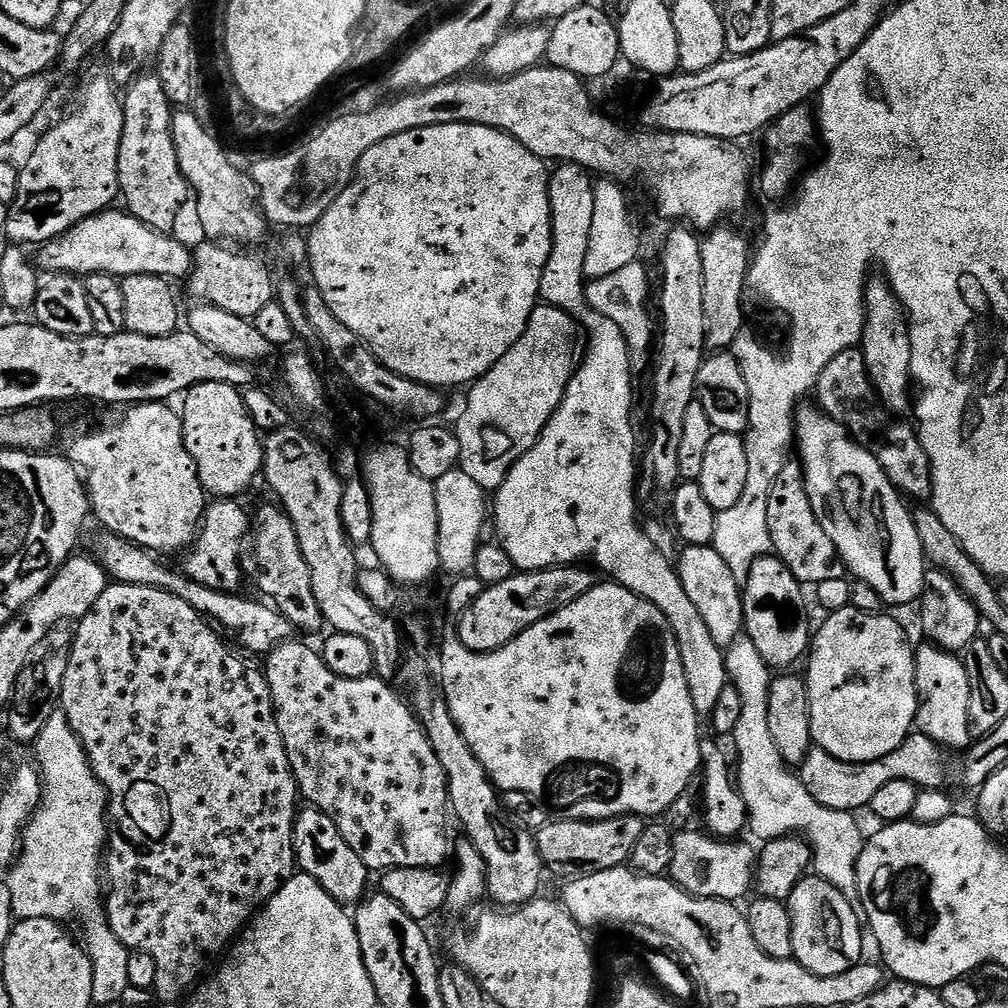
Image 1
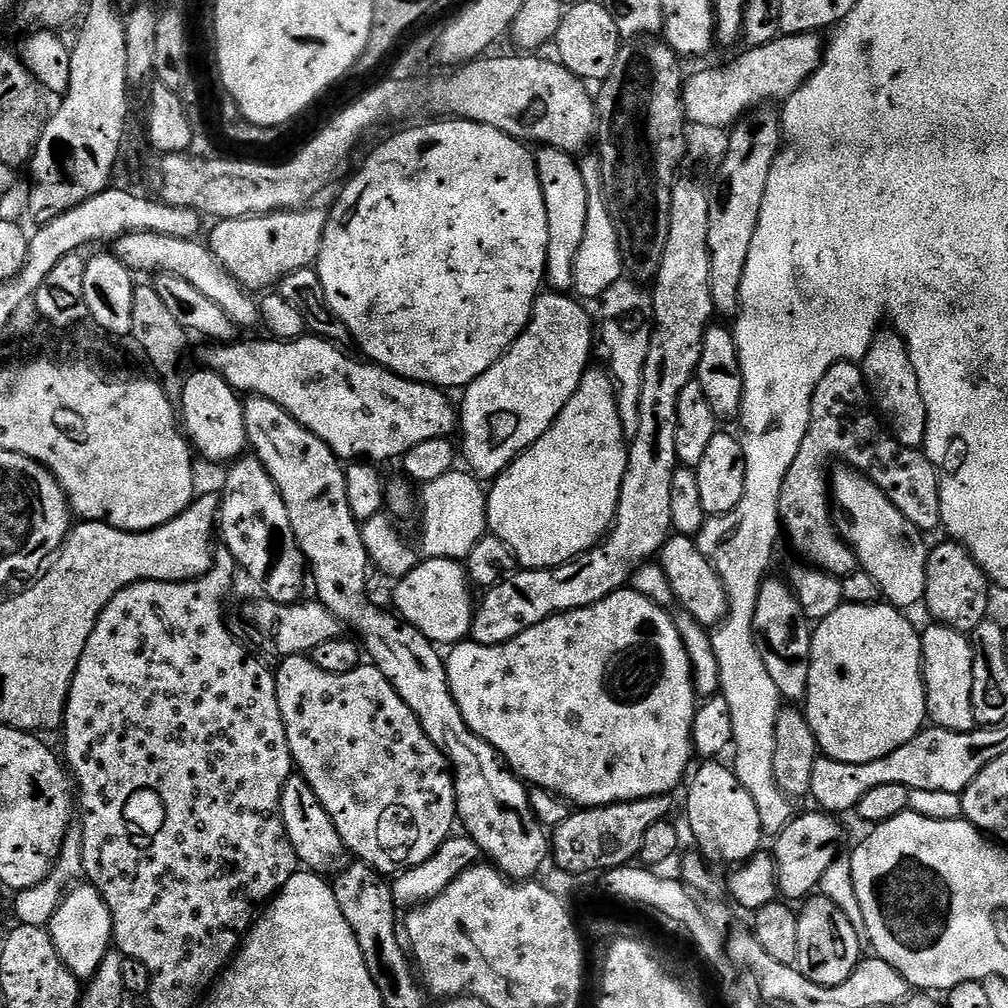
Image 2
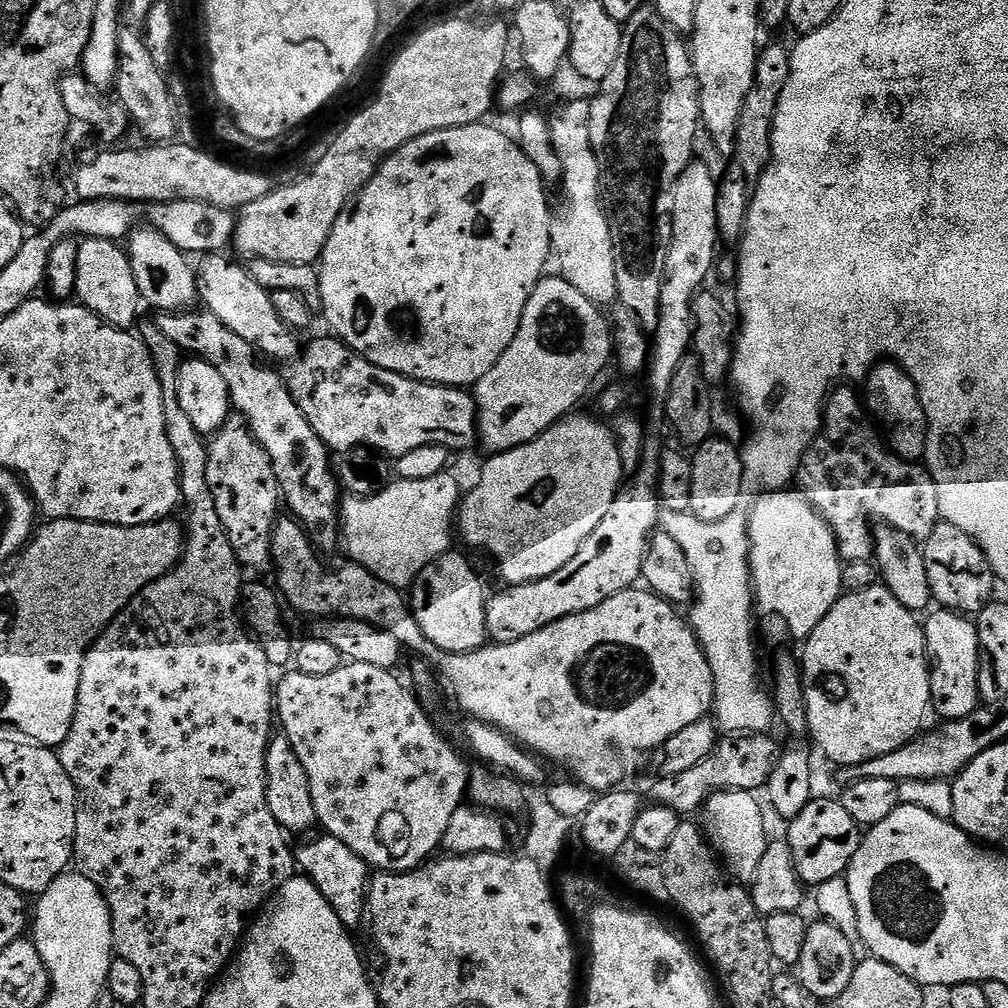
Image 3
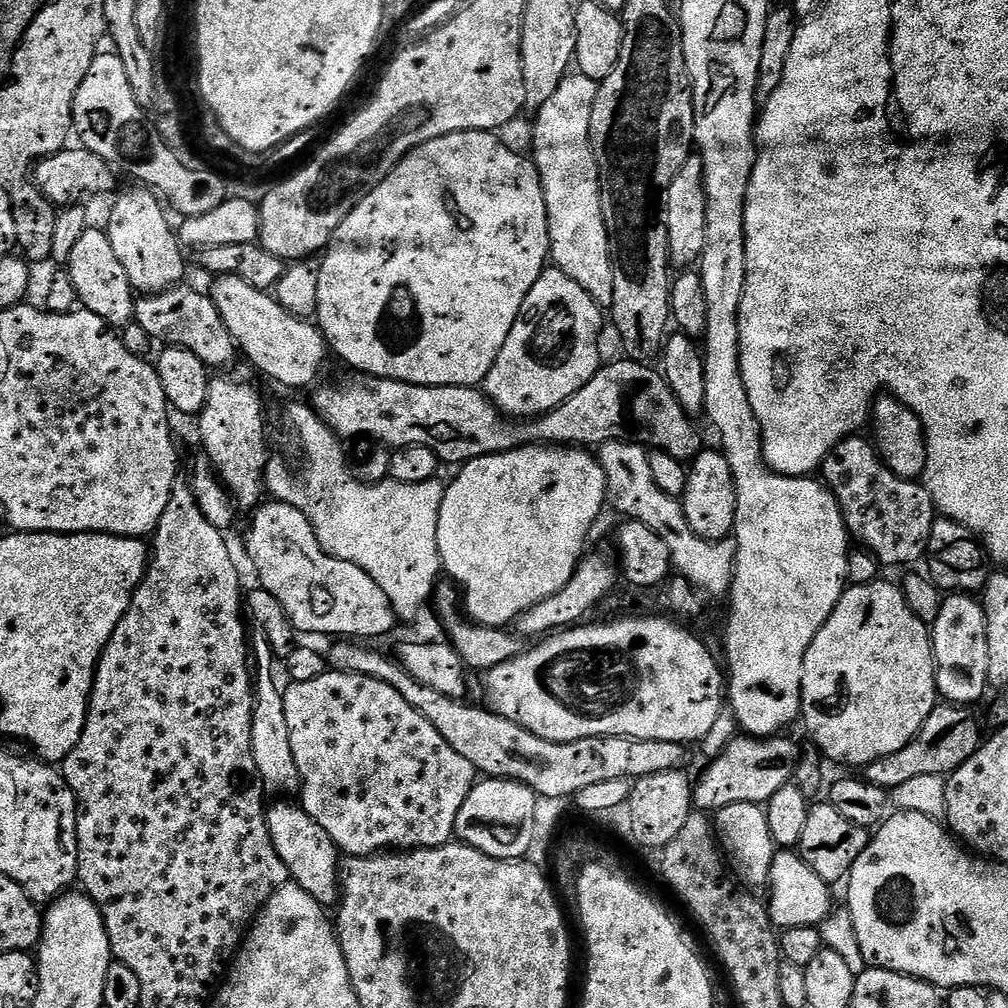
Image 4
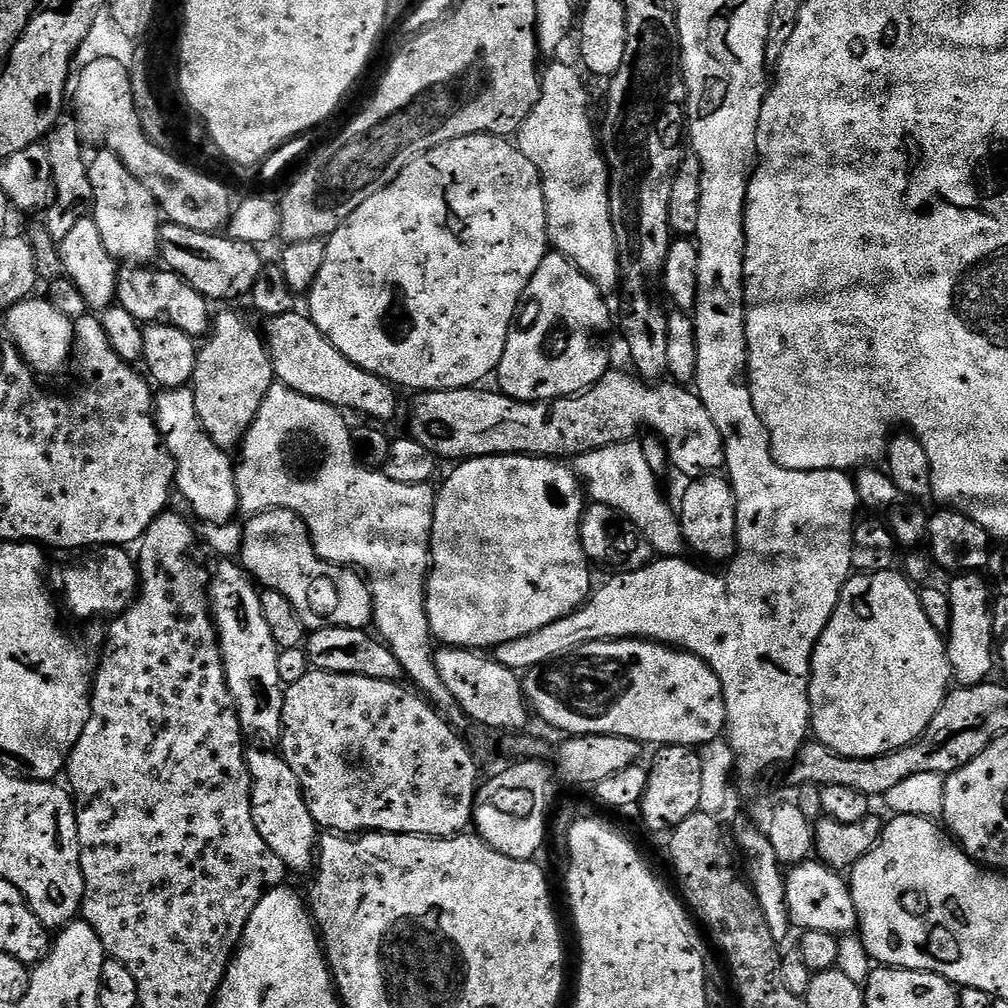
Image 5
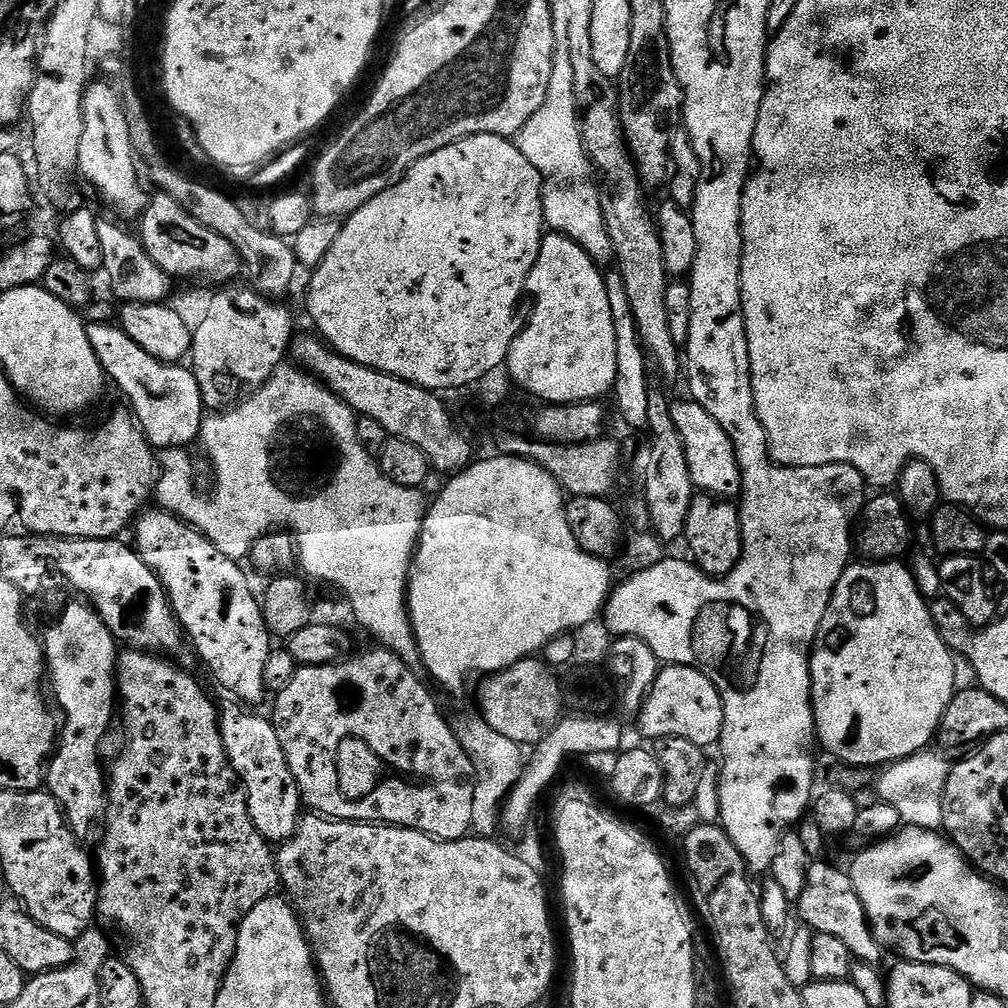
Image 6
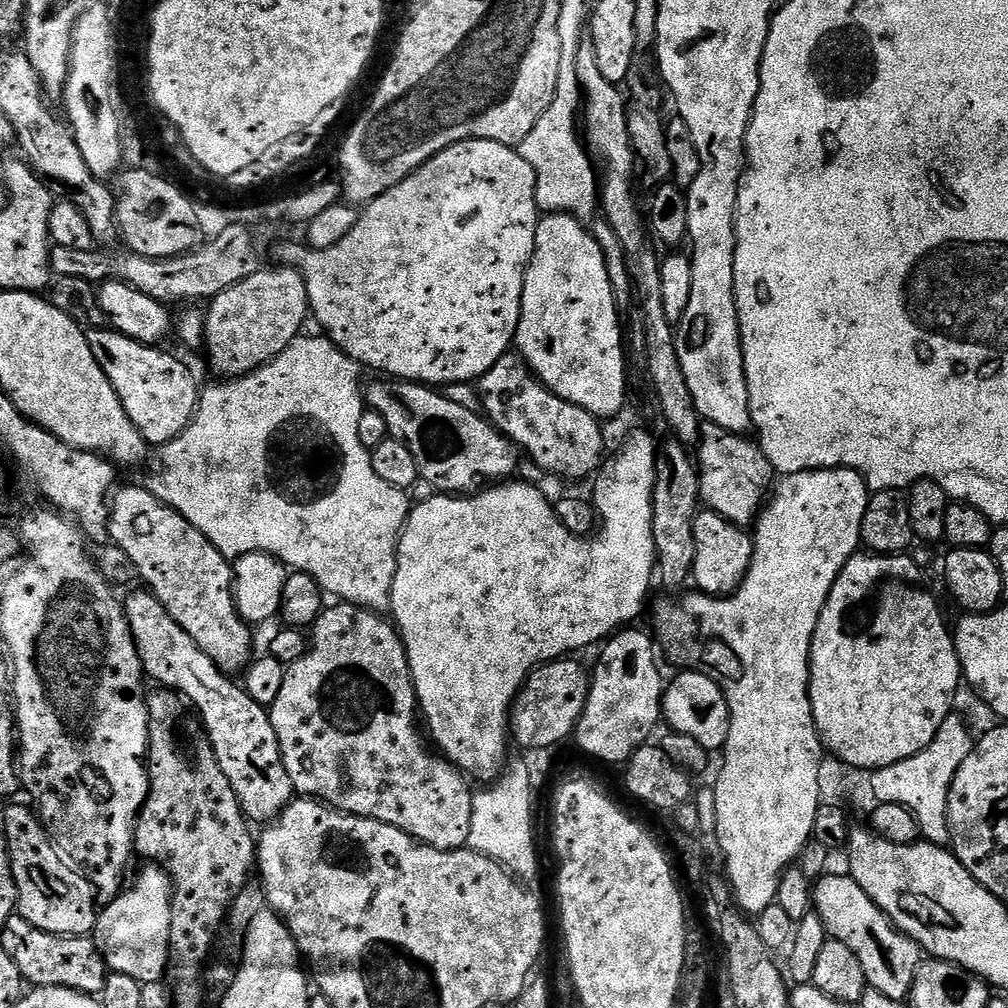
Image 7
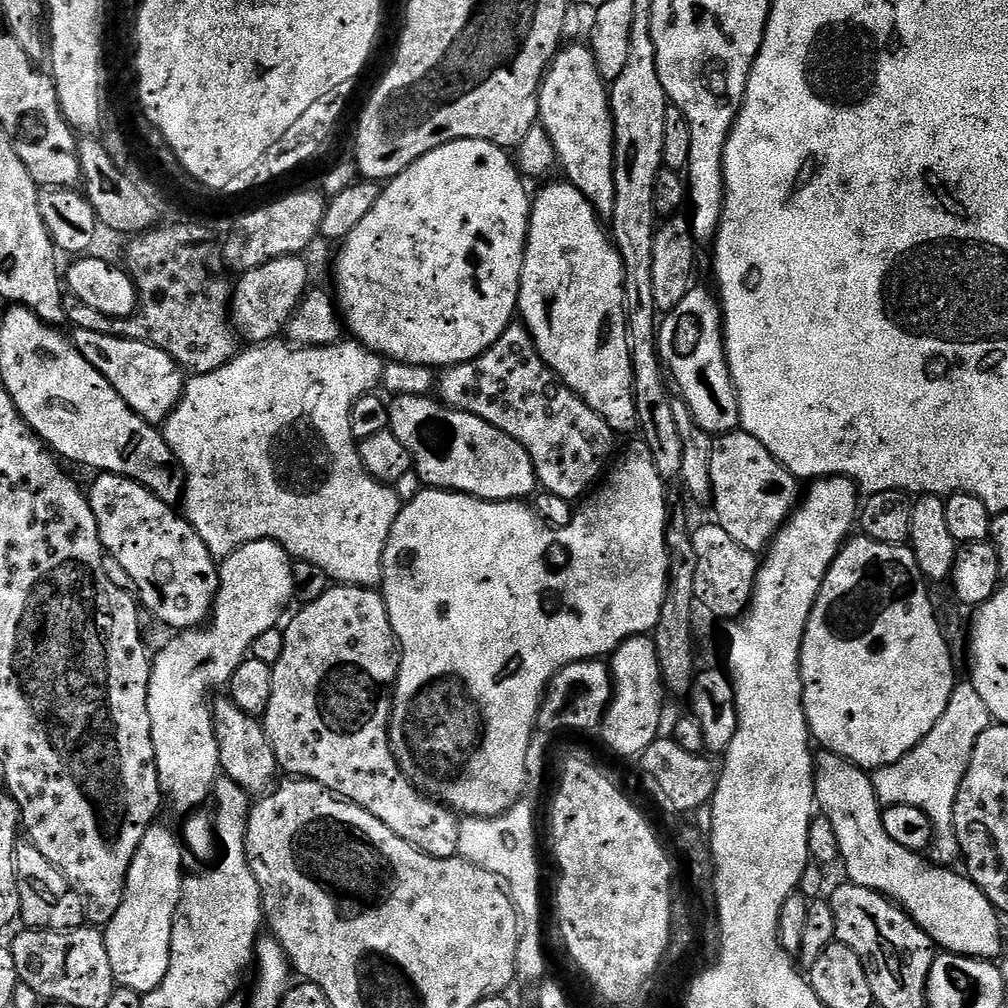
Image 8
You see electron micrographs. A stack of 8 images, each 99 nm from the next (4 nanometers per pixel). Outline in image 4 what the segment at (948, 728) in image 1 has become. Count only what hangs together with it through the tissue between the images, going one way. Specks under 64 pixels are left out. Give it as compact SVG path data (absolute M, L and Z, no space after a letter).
M954 592L945 595L940 601L940 609L938 610L938 618L930 626L932 634L932 653L934 654L934 662L936 663L936 691L949 704L966 704L975 705L975 700L980 700L984 696L984 691L989 691L990 685L988 675L986 674L987 665L987 647L986 647L986 614L984 613L984 605L975 595L966 592Z

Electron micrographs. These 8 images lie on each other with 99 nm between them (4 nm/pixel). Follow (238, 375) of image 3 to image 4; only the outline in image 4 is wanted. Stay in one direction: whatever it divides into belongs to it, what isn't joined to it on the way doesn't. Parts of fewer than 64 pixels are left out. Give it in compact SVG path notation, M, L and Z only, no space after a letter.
M175 286L167 288L164 292L149 292L141 295L136 302L136 315L134 317L135 327L140 327L152 340L165 340L165 345L173 348L185 348L195 354L209 369L220 370L223 364L232 364L238 356L238 345L230 330L226 330L226 322L222 322L222 314L218 306L212 300L207 291L199 292L196 288L184 288Z

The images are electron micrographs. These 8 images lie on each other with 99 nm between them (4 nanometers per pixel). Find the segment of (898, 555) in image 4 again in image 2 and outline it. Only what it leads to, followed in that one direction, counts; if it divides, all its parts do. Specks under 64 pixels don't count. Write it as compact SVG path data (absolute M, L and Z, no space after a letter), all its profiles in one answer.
M843 360L830 370L818 382L812 399L810 410L810 426L806 430L806 438L802 438L802 446L798 446L798 454L790 470L786 470L786 478L782 478L782 490L778 494L778 510L780 511L780 526L783 535L788 536L792 548L801 556L805 565L811 566L829 576L843 578L858 571L858 561L854 550L836 529L836 521L830 503L830 469L832 460L843 461L855 471L867 474L869 477L878 478L880 488L898 506L898 510L921 533L929 534L935 528L941 527L942 498L940 497L940 473L928 461L923 451L914 448L904 448L892 438L891 432L882 423L881 417L874 411L870 399L868 385L864 382L864 373L859 363Z

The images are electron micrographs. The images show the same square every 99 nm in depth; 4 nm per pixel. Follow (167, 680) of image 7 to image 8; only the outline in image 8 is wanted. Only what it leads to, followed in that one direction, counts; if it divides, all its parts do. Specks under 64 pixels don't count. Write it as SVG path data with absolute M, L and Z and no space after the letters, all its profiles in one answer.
M217 697L213 701L212 715L215 718L215 734L219 744L221 771L242 787L247 793L258 796L265 793L278 774L277 758L270 746L268 735L257 717L246 714L233 703L231 697Z

